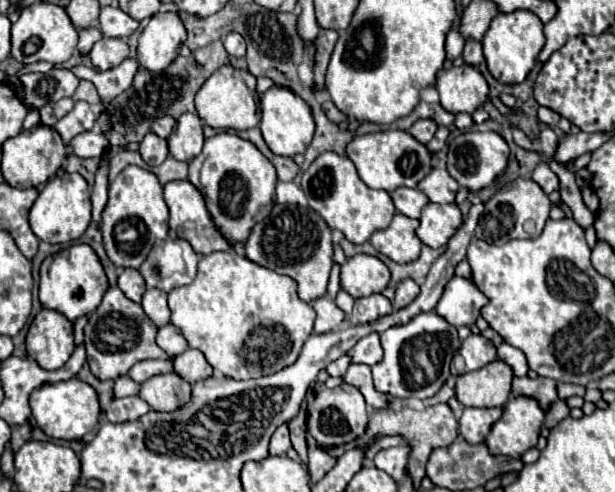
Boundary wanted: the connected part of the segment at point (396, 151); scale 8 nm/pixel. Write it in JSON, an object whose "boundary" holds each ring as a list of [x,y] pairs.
{"boundary":[[[400,129],[356,135],[348,143],[346,153],[352,159],[352,163],[356,165],[360,179],[370,189],[384,189],[388,193],[402,187],[402,185],[418,187],[420,179],[424,179],[424,175],[428,175],[428,171],[432,171],[430,151],[426,149],[426,145],[422,145],[410,133],[400,131]]]}

